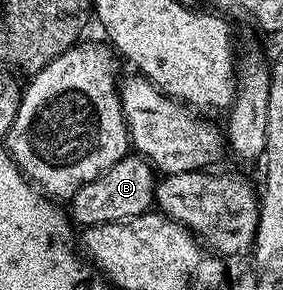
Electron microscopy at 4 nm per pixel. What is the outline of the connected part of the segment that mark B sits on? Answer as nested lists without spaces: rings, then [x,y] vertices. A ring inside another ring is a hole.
[[[130,153],[72,196],[68,207],[70,217],[77,226],[85,227],[116,223],[118,220],[143,215],[153,206],[155,184],[156,177],[152,165],[143,156]]]

